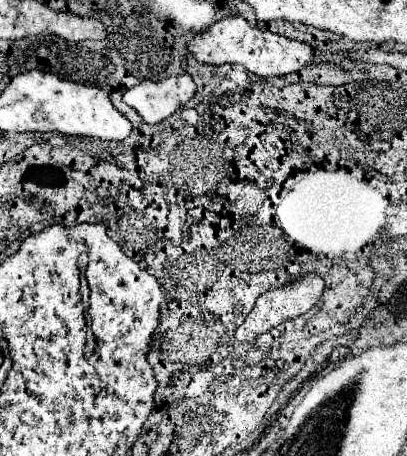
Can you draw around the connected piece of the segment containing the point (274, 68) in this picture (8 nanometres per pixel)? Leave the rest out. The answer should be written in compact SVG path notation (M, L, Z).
M225 17L211 25L207 31L195 35L189 41L189 51L201 63L237 63L243 65L247 71L259 77L281 77L293 71L299 71L305 63L313 59L313 49L307 43L293 41L271 31L251 27L243 17Z

